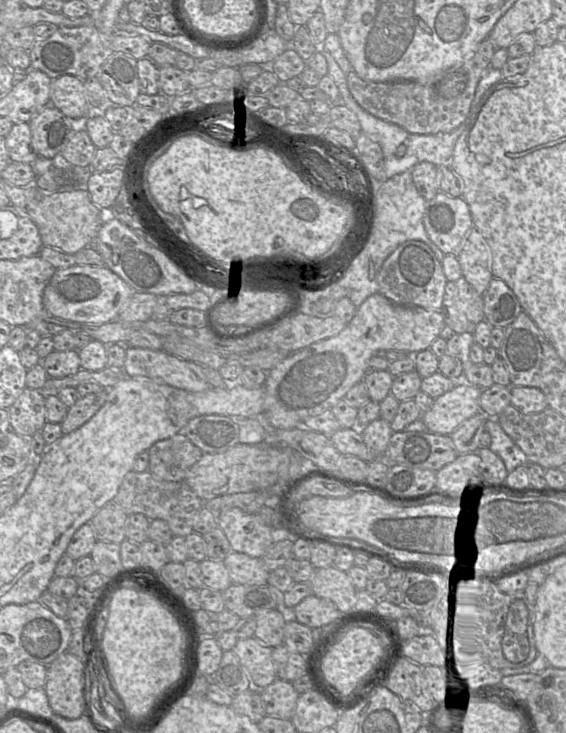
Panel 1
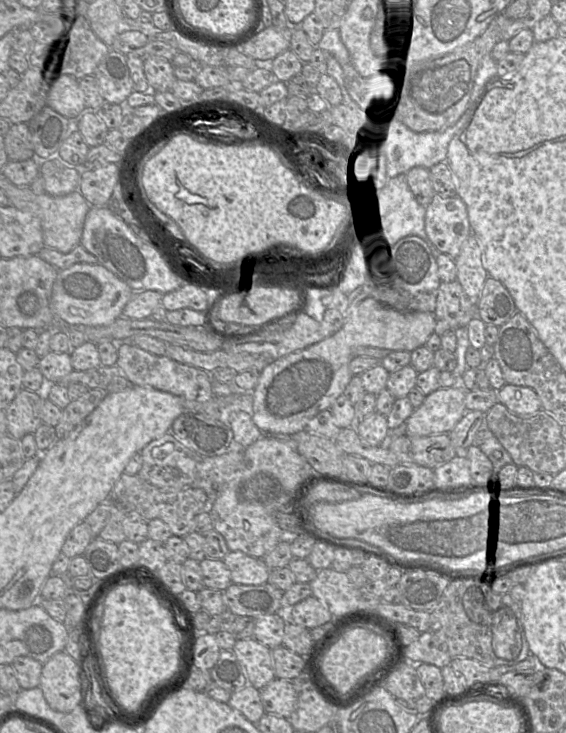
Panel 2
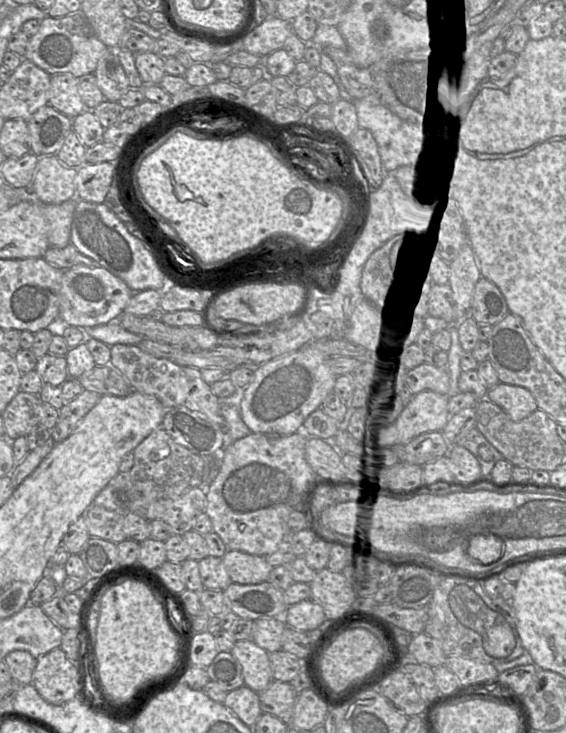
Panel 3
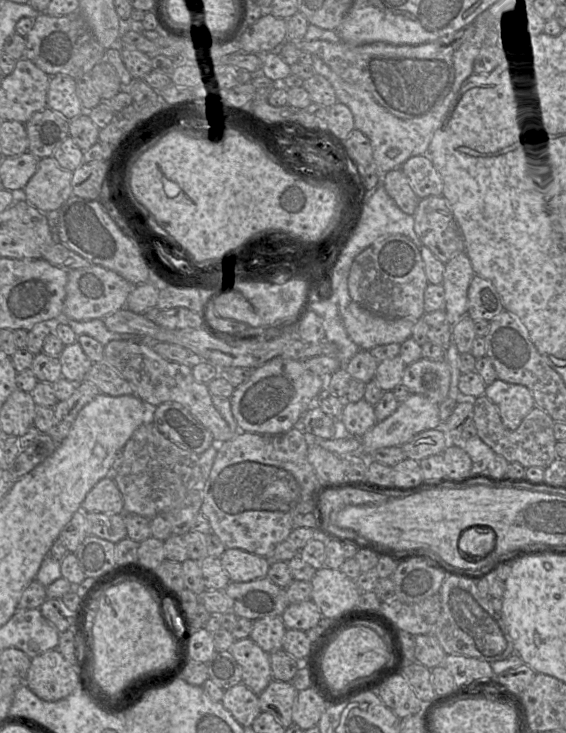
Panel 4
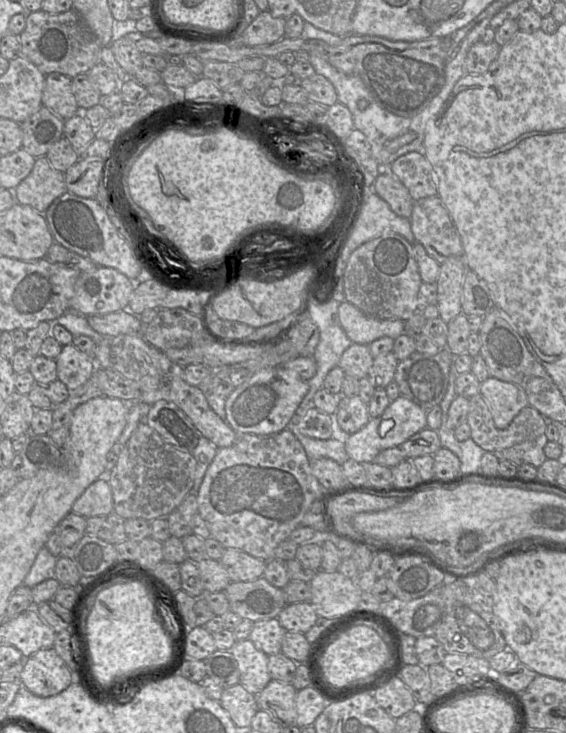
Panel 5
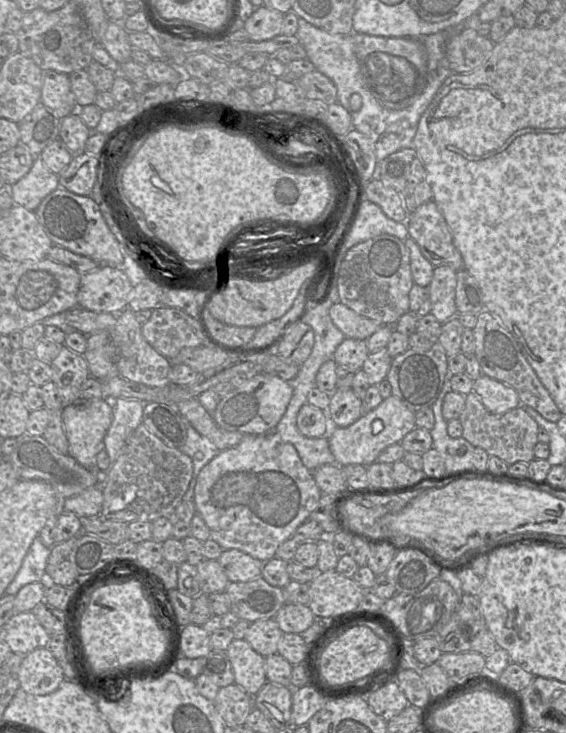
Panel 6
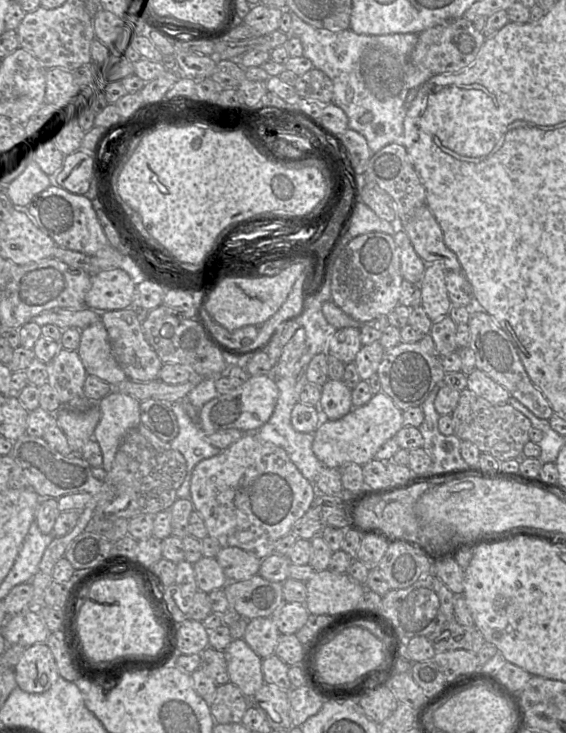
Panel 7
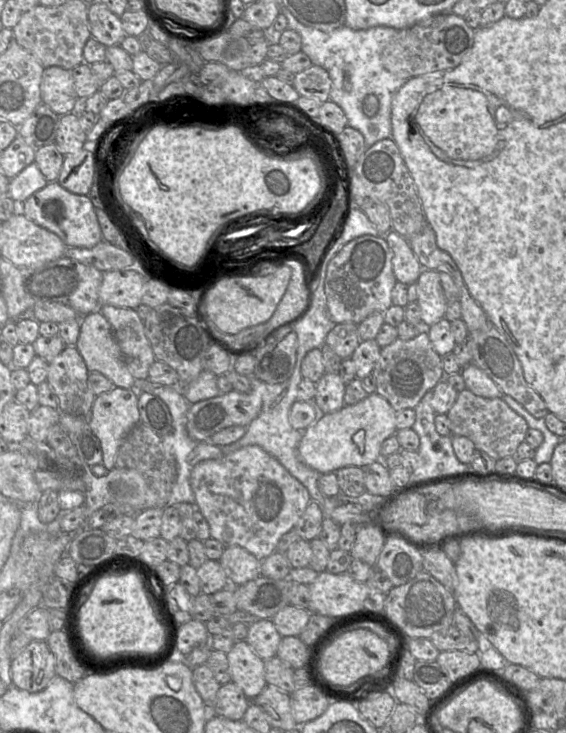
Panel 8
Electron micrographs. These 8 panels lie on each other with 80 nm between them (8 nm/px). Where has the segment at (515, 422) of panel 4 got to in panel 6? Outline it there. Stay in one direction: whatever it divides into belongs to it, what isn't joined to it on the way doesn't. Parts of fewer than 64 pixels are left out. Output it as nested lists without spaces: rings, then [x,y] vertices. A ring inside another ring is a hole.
[[[486,375],[474,381],[473,392],[492,414],[502,415],[521,405],[515,389]]]

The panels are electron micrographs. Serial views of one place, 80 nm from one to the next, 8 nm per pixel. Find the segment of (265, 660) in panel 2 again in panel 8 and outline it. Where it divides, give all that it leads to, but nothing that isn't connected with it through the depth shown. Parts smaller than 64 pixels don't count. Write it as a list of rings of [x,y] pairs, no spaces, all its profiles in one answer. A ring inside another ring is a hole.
[[[236,641],[227,653],[232,682],[250,699],[255,699],[266,687],[265,661],[246,641]]]

